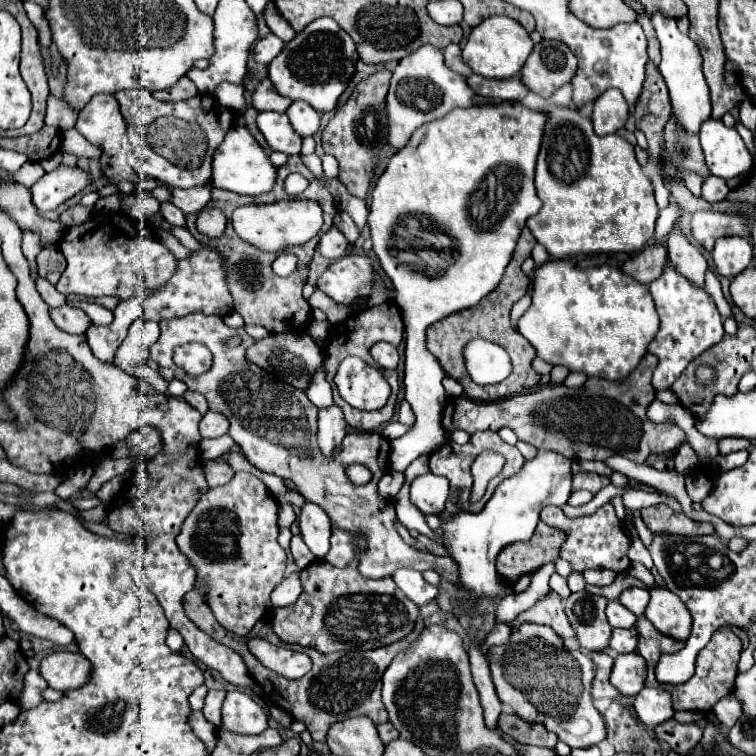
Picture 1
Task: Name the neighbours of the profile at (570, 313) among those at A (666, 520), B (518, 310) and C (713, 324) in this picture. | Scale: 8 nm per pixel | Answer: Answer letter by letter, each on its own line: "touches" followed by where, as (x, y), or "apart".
A: apart
B: touches (527, 308)
C: touches (657, 314)

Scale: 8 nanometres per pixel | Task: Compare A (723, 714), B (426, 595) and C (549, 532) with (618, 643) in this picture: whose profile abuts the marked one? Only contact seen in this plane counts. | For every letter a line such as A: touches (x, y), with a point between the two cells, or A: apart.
A: apart
B: apart
C: apart

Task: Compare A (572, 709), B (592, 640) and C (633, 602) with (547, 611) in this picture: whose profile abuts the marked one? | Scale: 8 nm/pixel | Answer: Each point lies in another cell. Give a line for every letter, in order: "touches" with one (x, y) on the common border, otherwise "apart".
A: touches (522, 624)
B: touches (567, 619)
C: apart

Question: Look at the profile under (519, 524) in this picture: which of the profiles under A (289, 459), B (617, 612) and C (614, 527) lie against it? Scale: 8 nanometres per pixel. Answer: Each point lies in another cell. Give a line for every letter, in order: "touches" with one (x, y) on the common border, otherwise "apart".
A: touches (456, 567)
B: apart
C: touches (546, 506)

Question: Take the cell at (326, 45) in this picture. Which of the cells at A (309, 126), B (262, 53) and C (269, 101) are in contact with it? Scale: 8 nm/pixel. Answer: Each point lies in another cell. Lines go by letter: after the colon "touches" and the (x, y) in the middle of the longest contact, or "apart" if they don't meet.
A: touches (309, 104)
B: touches (277, 56)
C: touches (277, 91)

